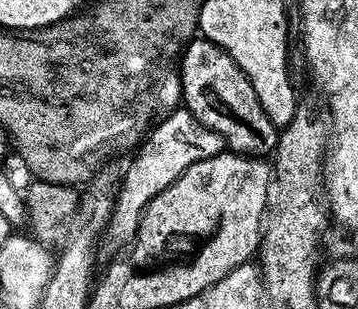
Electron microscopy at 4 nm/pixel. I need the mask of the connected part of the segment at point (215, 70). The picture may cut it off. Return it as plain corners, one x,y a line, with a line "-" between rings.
195,37
190,40
183,51
185,59
185,75
181,84
181,97
183,107
189,110
194,118
208,131
214,131
230,151
236,151
239,155
255,155
269,157
277,148
279,129
263,113
263,105
259,105
259,97
255,97
255,89
251,81
239,69
239,65
233,60
222,47
214,47
204,38

